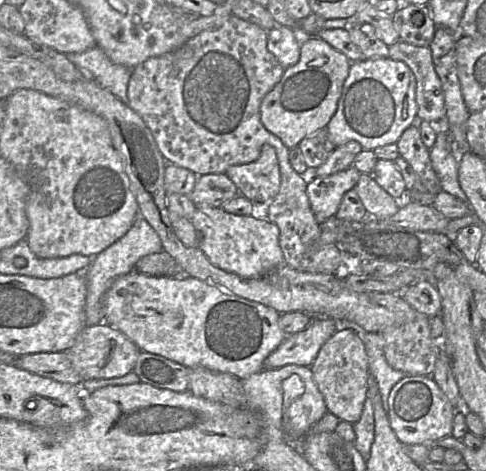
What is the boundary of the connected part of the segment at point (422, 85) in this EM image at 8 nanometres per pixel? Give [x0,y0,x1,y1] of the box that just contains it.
[388,41,444,123]

